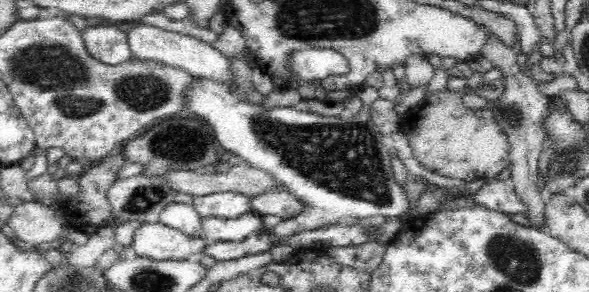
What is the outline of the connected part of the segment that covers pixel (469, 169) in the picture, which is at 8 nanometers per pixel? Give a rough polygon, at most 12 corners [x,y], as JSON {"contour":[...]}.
{"contour":[[469,91],[428,93],[400,132],[426,170],[464,182],[510,165],[508,135]]}

